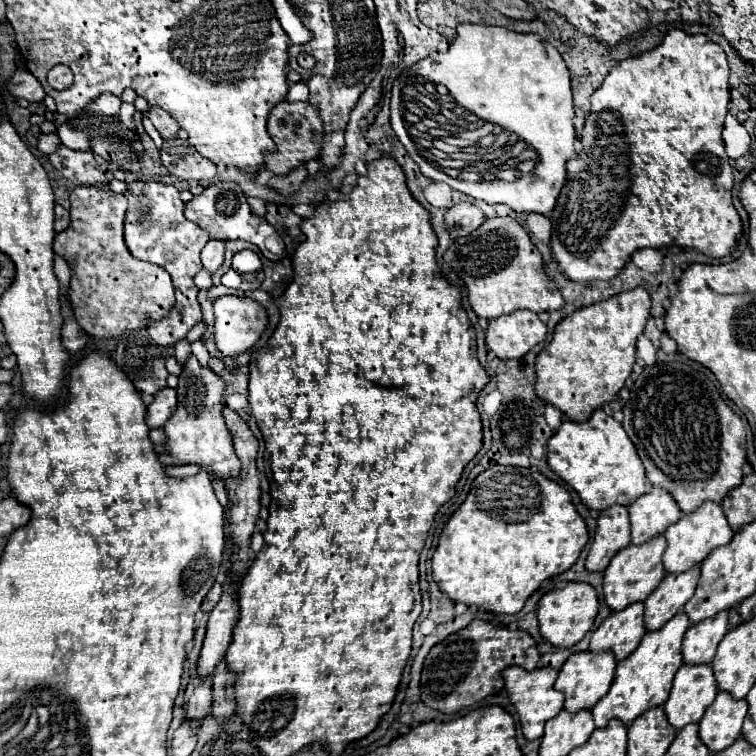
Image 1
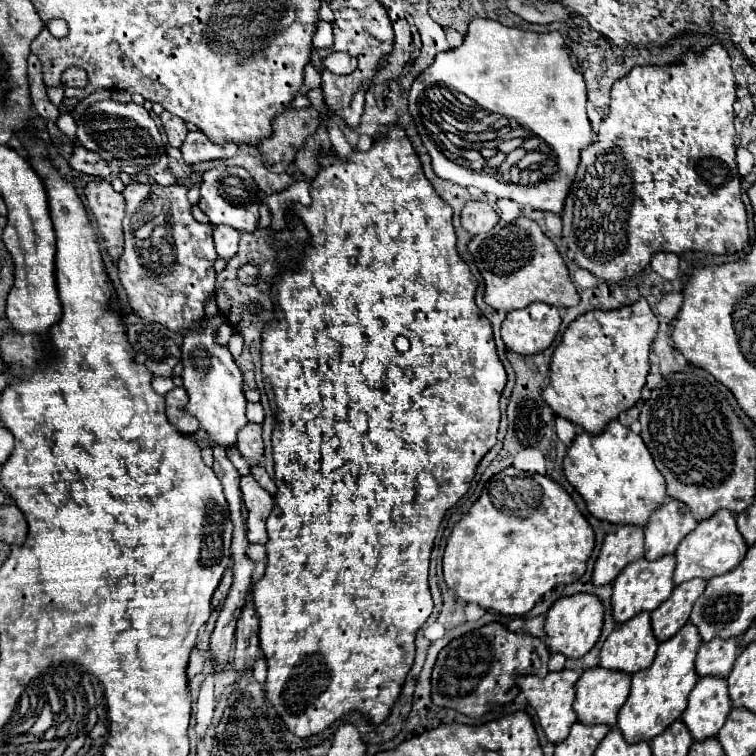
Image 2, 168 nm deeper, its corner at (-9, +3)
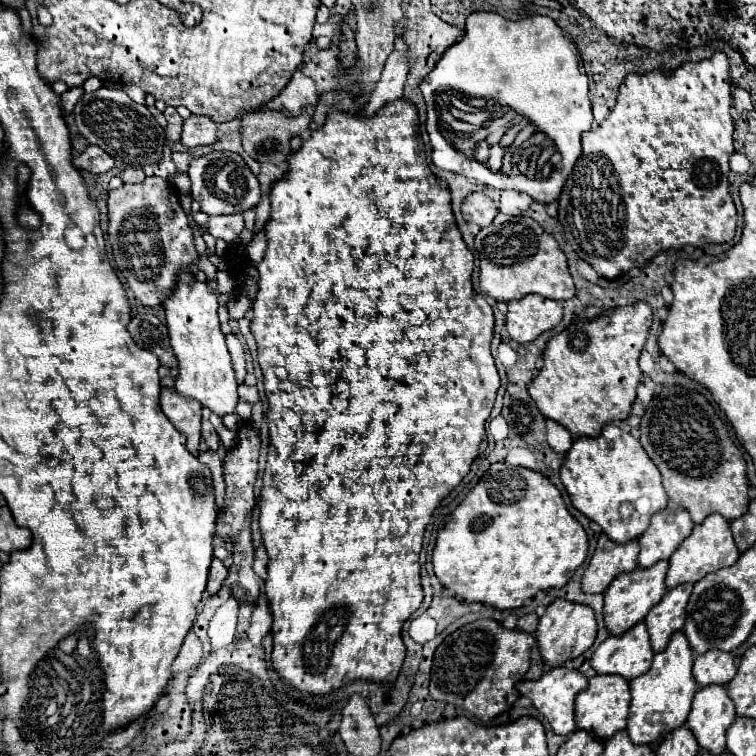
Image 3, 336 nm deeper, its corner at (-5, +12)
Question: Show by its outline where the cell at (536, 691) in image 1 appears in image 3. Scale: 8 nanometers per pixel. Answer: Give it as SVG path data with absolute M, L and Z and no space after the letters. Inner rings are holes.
M559 666L559 668L553 668L553 670L545 672L539 680L519 682L517 690L519 690L521 696L527 696L533 702L533 706L549 720L555 734L569 736L569 734L575 732L575 718L573 718L573 714L575 714L575 696L579 692L583 692L587 686L589 686L587 678L579 670Z

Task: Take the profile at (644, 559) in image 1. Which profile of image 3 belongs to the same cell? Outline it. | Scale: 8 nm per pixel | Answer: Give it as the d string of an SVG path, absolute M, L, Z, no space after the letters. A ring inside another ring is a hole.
M661 560L659 564L647 568L647 570L641 570L637 568L635 572L629 572L629 574L623 574L619 578L615 578L607 592L603 594L605 596L605 606L603 606L603 620L605 620L605 628L609 630L609 634L613 636L621 636L625 634L629 628L633 628L635 624L639 624L645 614L665 596L667 592L667 586L665 586L665 574L667 574L667 562Z

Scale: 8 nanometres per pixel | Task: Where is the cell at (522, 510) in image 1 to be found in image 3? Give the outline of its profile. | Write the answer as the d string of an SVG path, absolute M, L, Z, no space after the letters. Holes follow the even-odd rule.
M503 462L491 464L465 500L453 510L449 522L439 530L433 568L439 582L465 602L481 602L501 610L523 606L539 590L563 588L587 556L587 534L569 514L559 490L539 472L509 468Z

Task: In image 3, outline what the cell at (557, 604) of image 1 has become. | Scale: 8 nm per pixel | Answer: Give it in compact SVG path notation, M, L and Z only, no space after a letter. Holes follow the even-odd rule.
M557 598L555 602L551 602L547 606L547 610L539 618L539 626L535 630L541 658L543 658L545 666L549 666L549 668L563 666L567 660L581 656L585 650L589 650L593 646L595 634L597 634L597 622L595 622L593 610L589 606L567 602L563 598Z

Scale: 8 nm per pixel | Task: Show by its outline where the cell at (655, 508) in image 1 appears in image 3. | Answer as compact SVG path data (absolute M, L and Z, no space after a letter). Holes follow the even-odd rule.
M683 508L675 512L657 512L645 534L637 540L641 546L639 568L651 568L659 560L669 560L679 544L691 534L693 526L695 524L691 524Z

